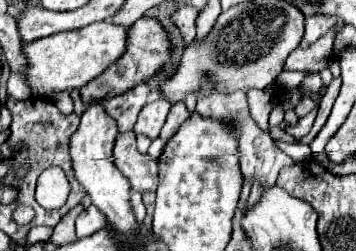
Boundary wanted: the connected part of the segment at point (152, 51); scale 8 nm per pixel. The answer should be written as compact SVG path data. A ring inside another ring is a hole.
M140 18L128 30L128 48L126 48L124 56L120 56L120 60L116 60L116 64L112 64L112 68L106 68L100 76L96 76L96 80L92 80L92 84L86 84L84 88L80 88L80 98L82 98L82 102L90 104L90 102L110 100L116 94L124 94L132 86L146 82L150 76L158 74L160 66L164 62L168 62L170 56L172 56L172 44L170 44L166 32L162 30L162 26L158 24L158 20Z

